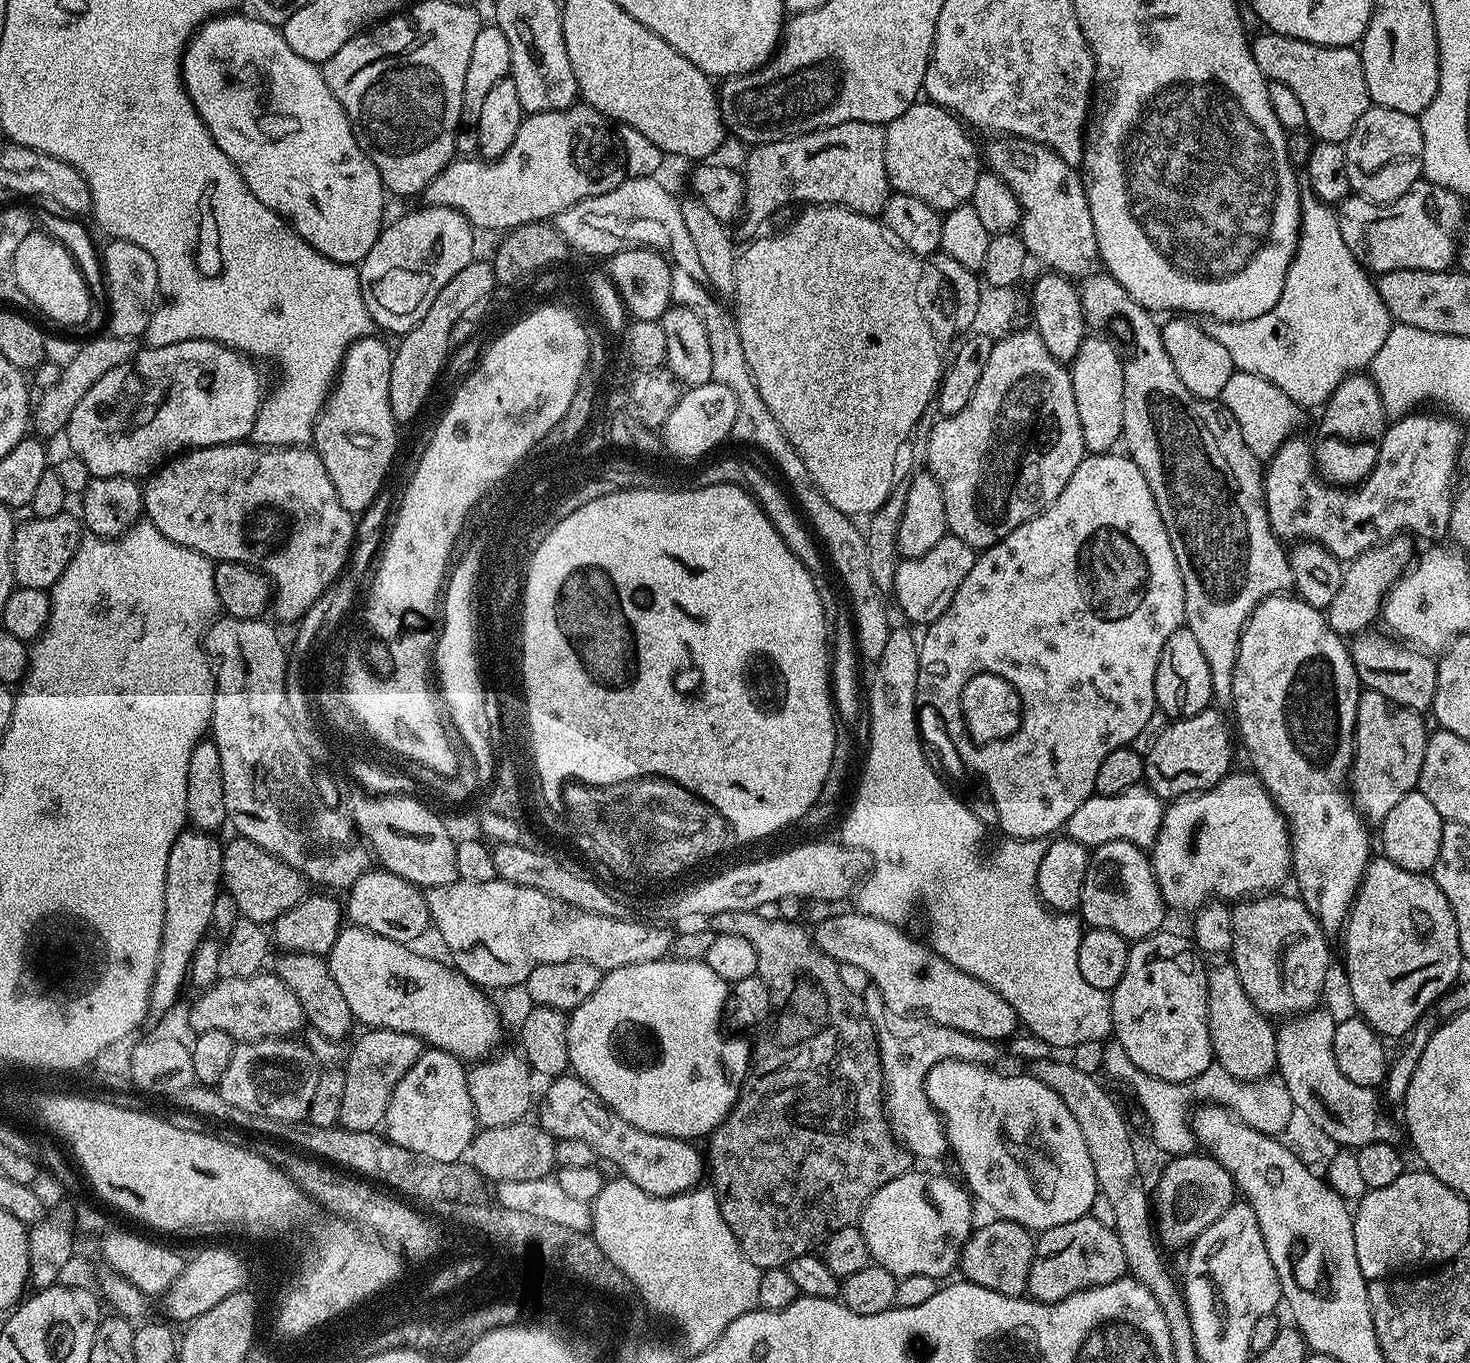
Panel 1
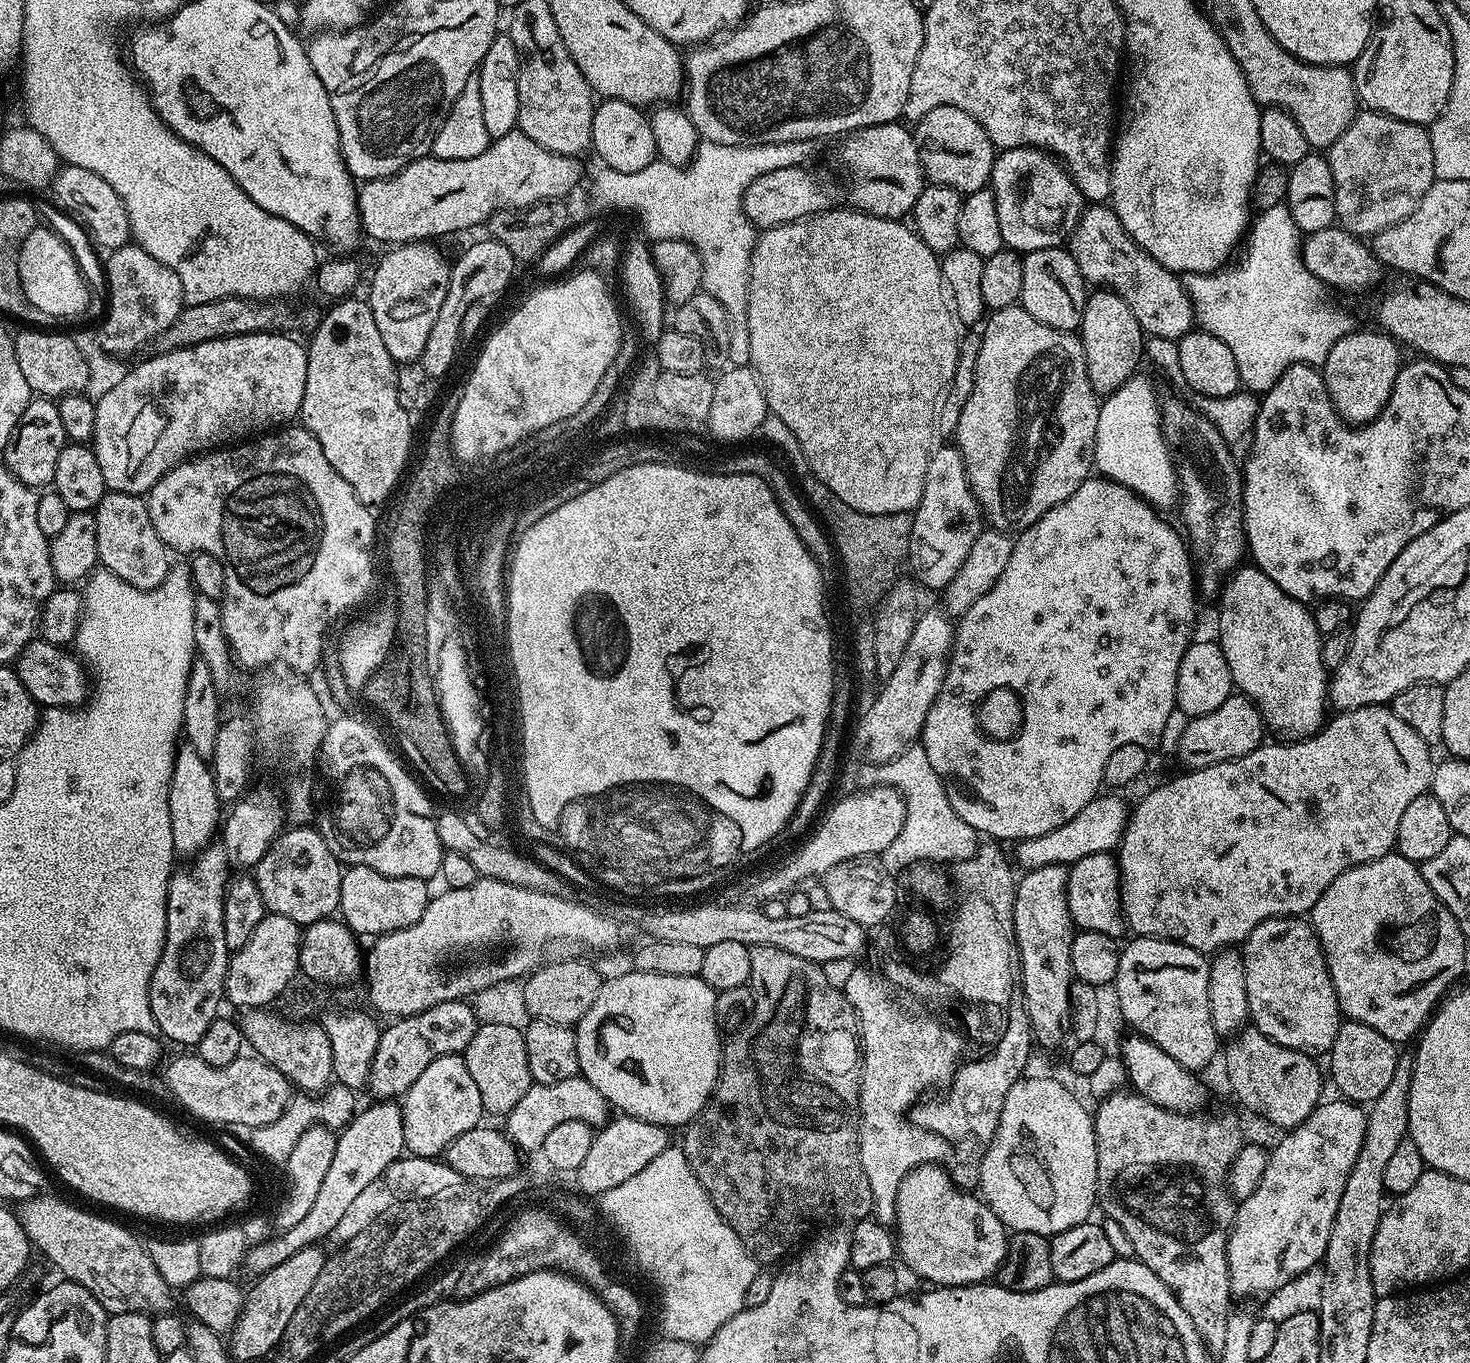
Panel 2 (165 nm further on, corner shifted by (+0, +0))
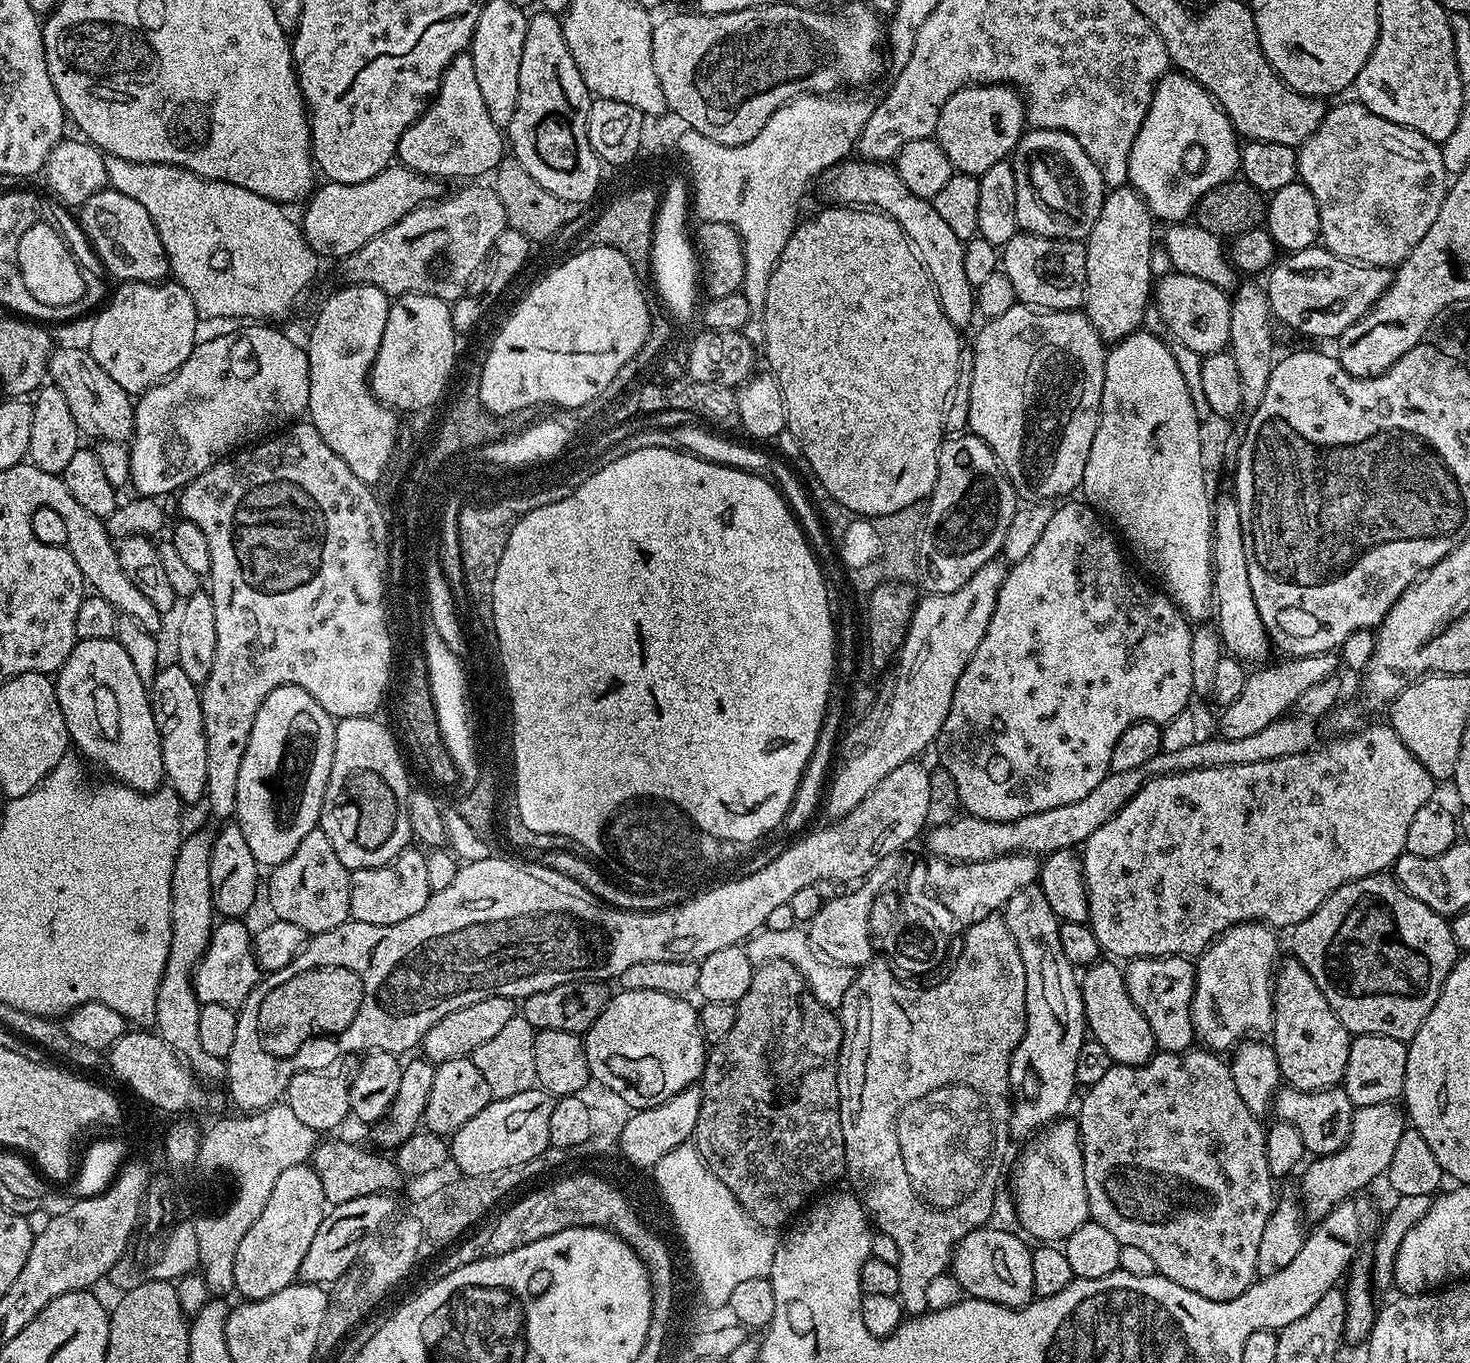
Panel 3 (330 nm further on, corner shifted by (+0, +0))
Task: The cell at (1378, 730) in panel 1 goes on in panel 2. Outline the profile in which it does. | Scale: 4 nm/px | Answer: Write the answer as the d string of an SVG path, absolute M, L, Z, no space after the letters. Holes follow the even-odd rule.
M1382 704L1362 706L1361 708L1350 710L1349 712L1340 712L1336 714L1333 720L1331 717L1316 735L1308 736L1305 740L1276 743L1280 744L1265 742L1242 758L1218 762L1217 764L1206 766L1205 768L1194 768L1181 771L1181 776L1176 776L1173 780L1168 780L1165 784L1158 785L1153 792L1148 792L1141 798L1140 805L1138 805L1137 808L1133 807L1131 809L1128 817L1128 824L1124 827L1124 833L1120 839L1120 847L1118 849L1118 871L1120 874L1120 910L1124 913L1125 925L1127 925L1131 931L1133 928L1133 933L1135 933L1136 936L1157 936L1160 940L1177 940L1178 943L1190 946L1199 952L1215 954L1229 946L1239 945L1250 934L1250 930L1254 930L1254 926L1258 926L1263 920L1269 920L1275 916L1303 917L1305 914L1311 913L1313 906L1318 902L1318 898L1322 898L1326 886L1330 886L1330 882L1334 882L1334 878L1338 878L1338 874L1342 874L1346 870L1350 870L1359 864L1370 862L1374 858L1382 858L1387 852L1391 852L1395 849L1398 822L1402 822L1402 813L1406 811L1406 806L1410 806L1410 802L1414 802L1414 798L1425 795L1432 787L1434 759L1432 760L1431 754L1428 753L1431 752L1430 745L1428 745L1418 734L1414 734L1414 730L1410 730L1410 726L1406 726L1406 722L1402 722L1402 718L1398 718L1398 714L1394 714L1391 707Z

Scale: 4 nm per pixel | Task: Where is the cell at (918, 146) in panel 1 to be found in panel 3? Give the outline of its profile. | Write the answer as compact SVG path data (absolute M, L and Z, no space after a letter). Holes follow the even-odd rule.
M974 84L958 90L942 106L934 138L946 150L953 169L965 176L979 178L998 162L1008 160L1026 131L1024 101L1007 84Z

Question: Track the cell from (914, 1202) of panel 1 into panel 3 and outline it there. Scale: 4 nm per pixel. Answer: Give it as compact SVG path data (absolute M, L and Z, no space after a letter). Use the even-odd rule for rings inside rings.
M991 1227L975 1228L973 1232L960 1239L959 1244L952 1251L950 1275L958 1280L958 1286L962 1286L965 1297L994 1302L1007 1308L1024 1308L1027 1304L1031 1304L1034 1299L1032 1291L1033 1249L1027 1248L1014 1233L1007 1232L1004 1228Z

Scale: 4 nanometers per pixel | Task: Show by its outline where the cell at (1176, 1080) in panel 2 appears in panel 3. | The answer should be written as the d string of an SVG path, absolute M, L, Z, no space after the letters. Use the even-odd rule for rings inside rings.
M1097 962L1082 972L1079 981L1080 997L1084 1003L1084 1019L1091 1039L1106 1046L1106 1054L1118 1064L1146 1064L1157 1051L1156 1039L1150 1030L1150 1022L1134 1006L1124 981L1121 965L1116 962Z

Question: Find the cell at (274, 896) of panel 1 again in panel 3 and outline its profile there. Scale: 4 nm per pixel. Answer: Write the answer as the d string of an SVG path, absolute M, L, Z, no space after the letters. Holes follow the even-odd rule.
M319 827L310 830L310 834L306 834L306 838L302 838L302 842L298 845L298 850L294 850L294 854L290 854L290 858L286 858L286 862L276 865L271 869L269 878L266 880L266 888L268 884L268 904L272 907L271 915L277 920L285 920L286 922L294 922L294 926L302 926L302 930L309 934L317 932L325 932L326 930L334 930L338 926L342 926L350 918L350 882L352 881L352 872L342 866L342 861L338 859L338 854L334 854L334 846L330 846L330 838L326 838L326 834Z

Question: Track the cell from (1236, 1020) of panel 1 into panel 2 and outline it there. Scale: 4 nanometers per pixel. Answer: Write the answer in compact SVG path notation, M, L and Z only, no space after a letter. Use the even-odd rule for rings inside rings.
M1254 1026L1245 1027L1227 1041L1228 1049L1223 1049L1222 1060L1228 1067L1228 1084L1244 1108L1249 1108L1256 1116L1277 1124L1280 1130L1297 1128L1321 1103L1320 1091L1324 1080L1320 1077L1317 1061L1298 1050L1278 1046L1266 1034Z

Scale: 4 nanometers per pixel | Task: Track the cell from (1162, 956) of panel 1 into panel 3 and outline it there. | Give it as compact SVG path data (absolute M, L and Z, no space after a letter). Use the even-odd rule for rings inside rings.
M1147 956L1127 961L1123 969L1130 998L1150 1022L1156 1047L1162 1052L1186 1052L1197 1039L1192 1025L1192 995L1196 989L1196 970L1187 956Z

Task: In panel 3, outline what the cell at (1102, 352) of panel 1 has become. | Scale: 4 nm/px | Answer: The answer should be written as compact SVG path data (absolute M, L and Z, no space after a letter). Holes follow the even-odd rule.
M1131 186L1111 189L1104 197L1098 222L1090 230L1084 253L1086 254L1086 286L1082 311L1089 322L1098 330L1106 342L1125 340L1131 332L1137 331L1144 320L1144 311L1149 311L1150 297L1154 292L1152 276L1152 224L1154 217L1144 204L1139 192Z

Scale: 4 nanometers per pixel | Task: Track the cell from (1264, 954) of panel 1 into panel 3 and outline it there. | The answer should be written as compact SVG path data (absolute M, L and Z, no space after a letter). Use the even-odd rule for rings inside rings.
M1295 958L1281 959L1274 973L1272 990L1272 1030L1270 1043L1280 1067L1280 1075L1291 1087L1303 1092L1321 1092L1324 1088L1335 1088L1343 1081L1346 1070L1346 1058L1350 1058L1352 1045L1350 1033L1342 1026L1338 1014L1330 1010L1330 1002L1326 1002L1326 994L1318 990L1318 982L1310 978L1306 966L1302 966Z

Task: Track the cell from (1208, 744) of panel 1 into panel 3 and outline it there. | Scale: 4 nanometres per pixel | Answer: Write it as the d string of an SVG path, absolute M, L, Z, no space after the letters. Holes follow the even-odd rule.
M1335 651L1323 652L1317 656L1298 656L1295 658L1281 659L1281 664L1274 664L1270 668L1268 666L1260 666L1257 672L1249 671L1244 677L1244 685L1242 686L1242 694L1238 694L1238 698L1234 698L1234 702L1223 705L1220 716L1220 732L1219 735L1223 739L1230 738L1247 738L1250 734L1258 734L1258 730L1266 730L1266 726L1270 726L1270 722L1281 719L1289 710L1295 709L1298 698L1302 698L1305 690L1310 690L1310 686L1314 686L1314 682L1322 682L1327 676L1333 675L1338 668L1338 656Z

